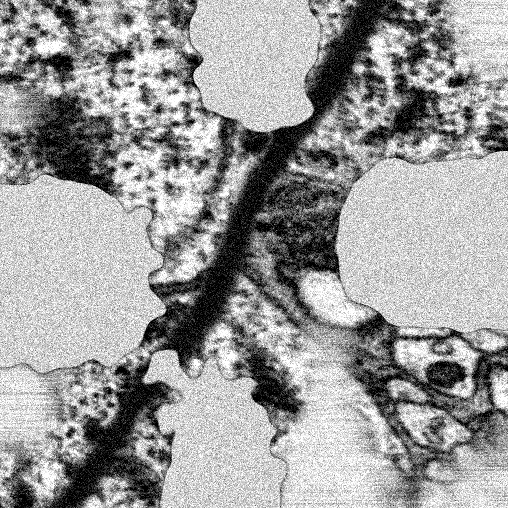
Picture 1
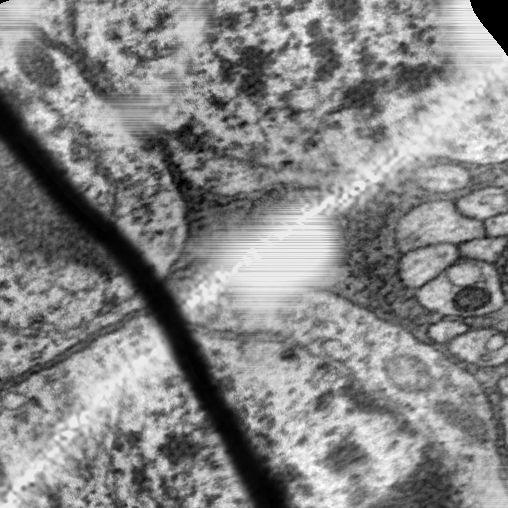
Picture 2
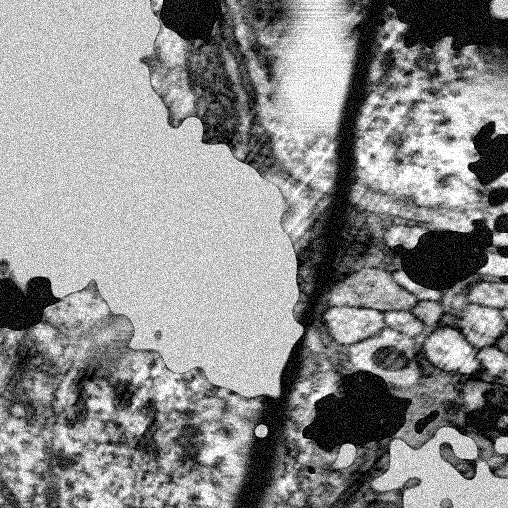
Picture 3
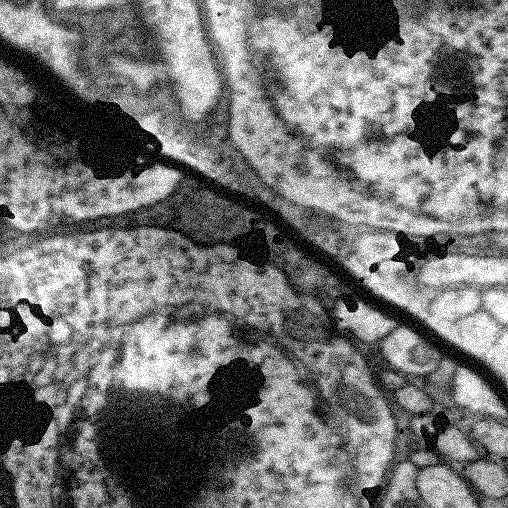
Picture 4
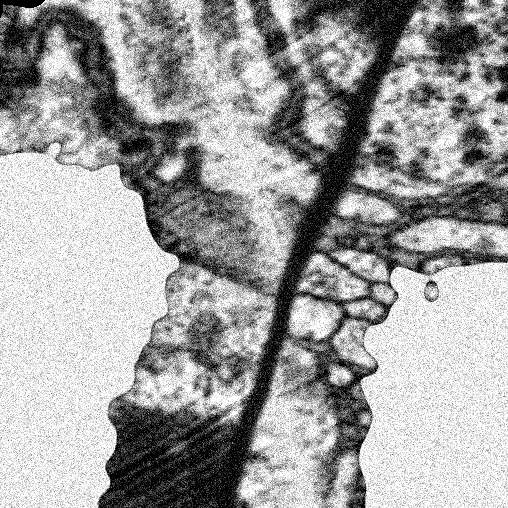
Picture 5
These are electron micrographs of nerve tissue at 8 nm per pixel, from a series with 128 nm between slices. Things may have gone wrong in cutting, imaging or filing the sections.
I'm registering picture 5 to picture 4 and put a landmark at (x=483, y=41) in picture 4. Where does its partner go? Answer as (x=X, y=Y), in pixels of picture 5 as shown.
(x=484, y=25)

